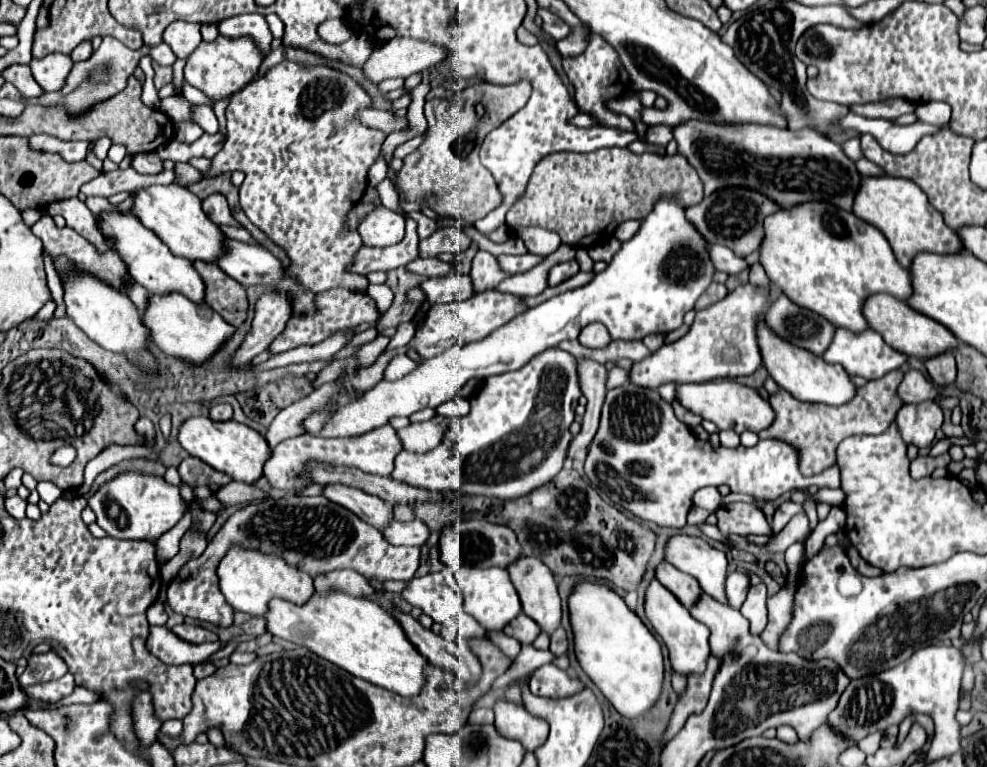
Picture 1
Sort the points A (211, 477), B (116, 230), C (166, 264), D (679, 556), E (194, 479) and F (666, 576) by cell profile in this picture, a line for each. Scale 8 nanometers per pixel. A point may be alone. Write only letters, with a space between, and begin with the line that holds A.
A E
B C
D
F

